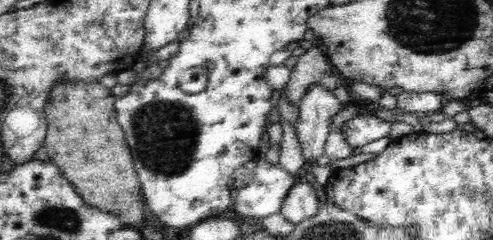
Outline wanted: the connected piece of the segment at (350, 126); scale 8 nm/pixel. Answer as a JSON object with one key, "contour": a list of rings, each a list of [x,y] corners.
{"contour":[[[369,111],[355,115],[342,125],[343,135],[351,147],[363,147],[389,135],[391,122],[375,116]]]}

